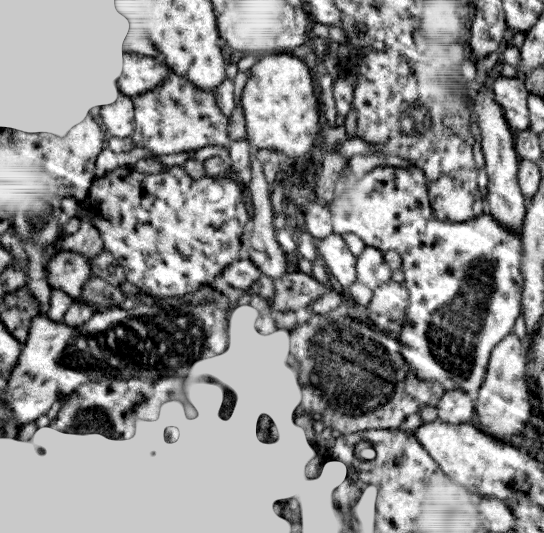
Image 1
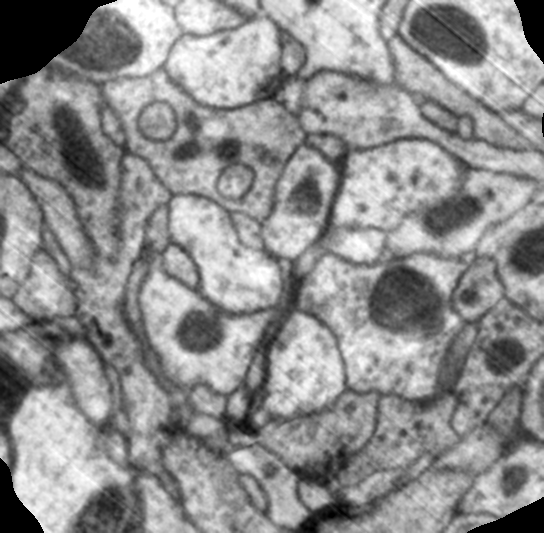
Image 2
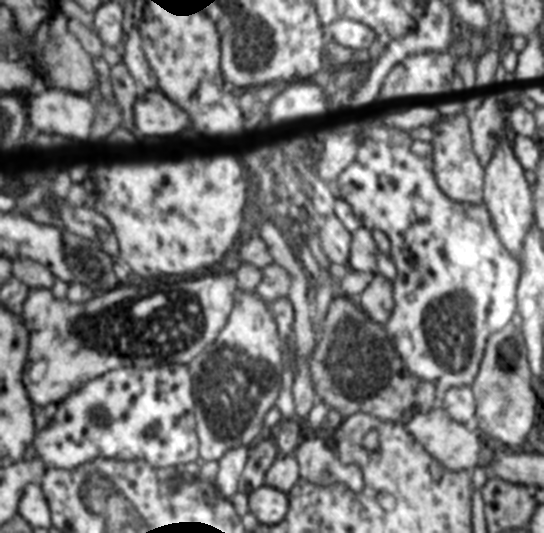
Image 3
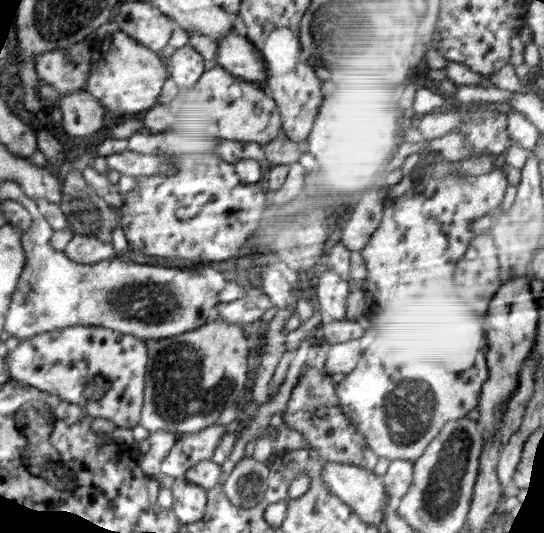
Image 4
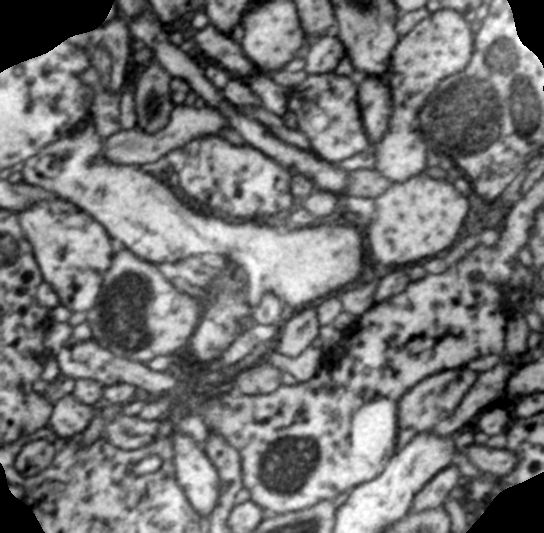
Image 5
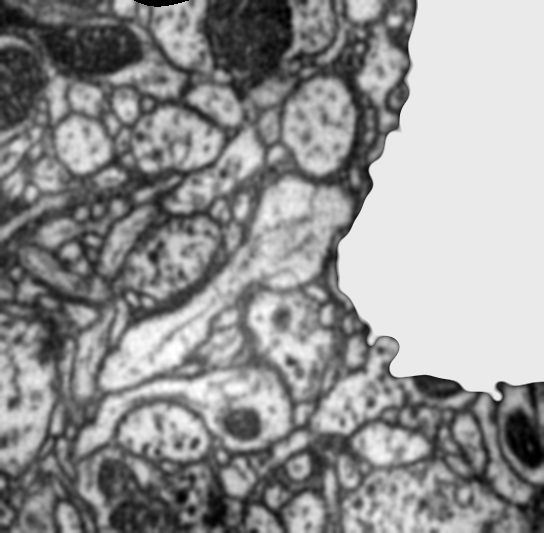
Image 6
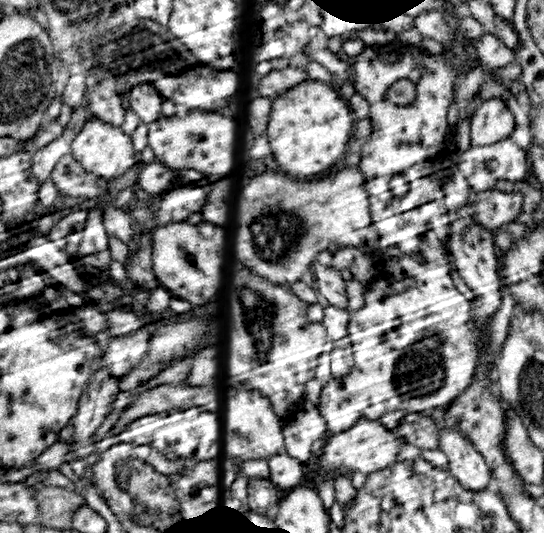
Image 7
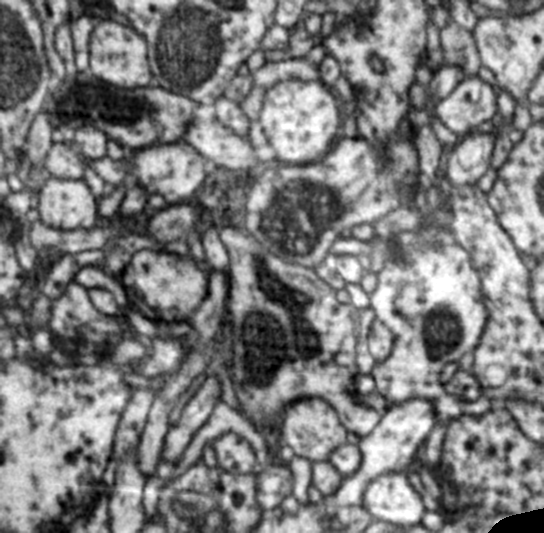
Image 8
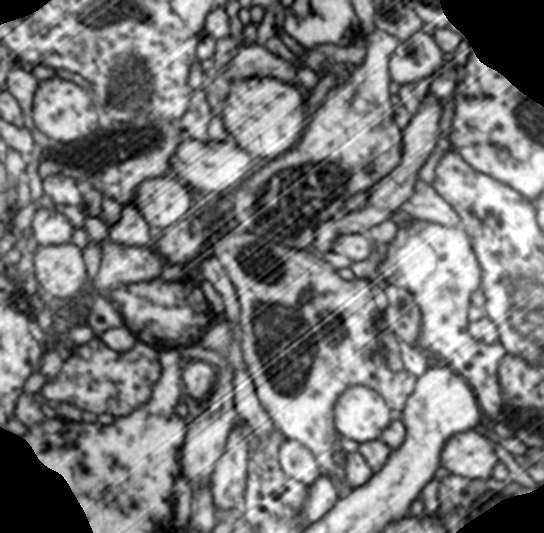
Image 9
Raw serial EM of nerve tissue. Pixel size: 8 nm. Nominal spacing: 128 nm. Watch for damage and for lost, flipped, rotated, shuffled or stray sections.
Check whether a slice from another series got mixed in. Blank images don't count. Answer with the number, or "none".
2

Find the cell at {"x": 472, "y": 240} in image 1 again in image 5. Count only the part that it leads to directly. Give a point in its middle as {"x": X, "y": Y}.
{"x": 299, "y": 445}

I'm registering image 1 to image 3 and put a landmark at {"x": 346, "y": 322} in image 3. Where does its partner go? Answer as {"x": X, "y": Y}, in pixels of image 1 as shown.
{"x": 348, "y": 338}

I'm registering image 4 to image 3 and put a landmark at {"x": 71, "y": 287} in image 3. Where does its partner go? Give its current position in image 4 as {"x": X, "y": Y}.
{"x": 71, "y": 235}

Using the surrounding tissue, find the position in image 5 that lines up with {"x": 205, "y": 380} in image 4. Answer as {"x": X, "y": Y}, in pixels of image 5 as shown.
{"x": 151, "y": 318}

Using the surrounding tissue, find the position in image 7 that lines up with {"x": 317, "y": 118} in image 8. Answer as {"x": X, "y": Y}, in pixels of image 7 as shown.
{"x": 337, "y": 135}

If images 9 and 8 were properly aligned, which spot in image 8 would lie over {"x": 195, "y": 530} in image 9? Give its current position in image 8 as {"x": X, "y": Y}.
{"x": 124, "y": 498}

